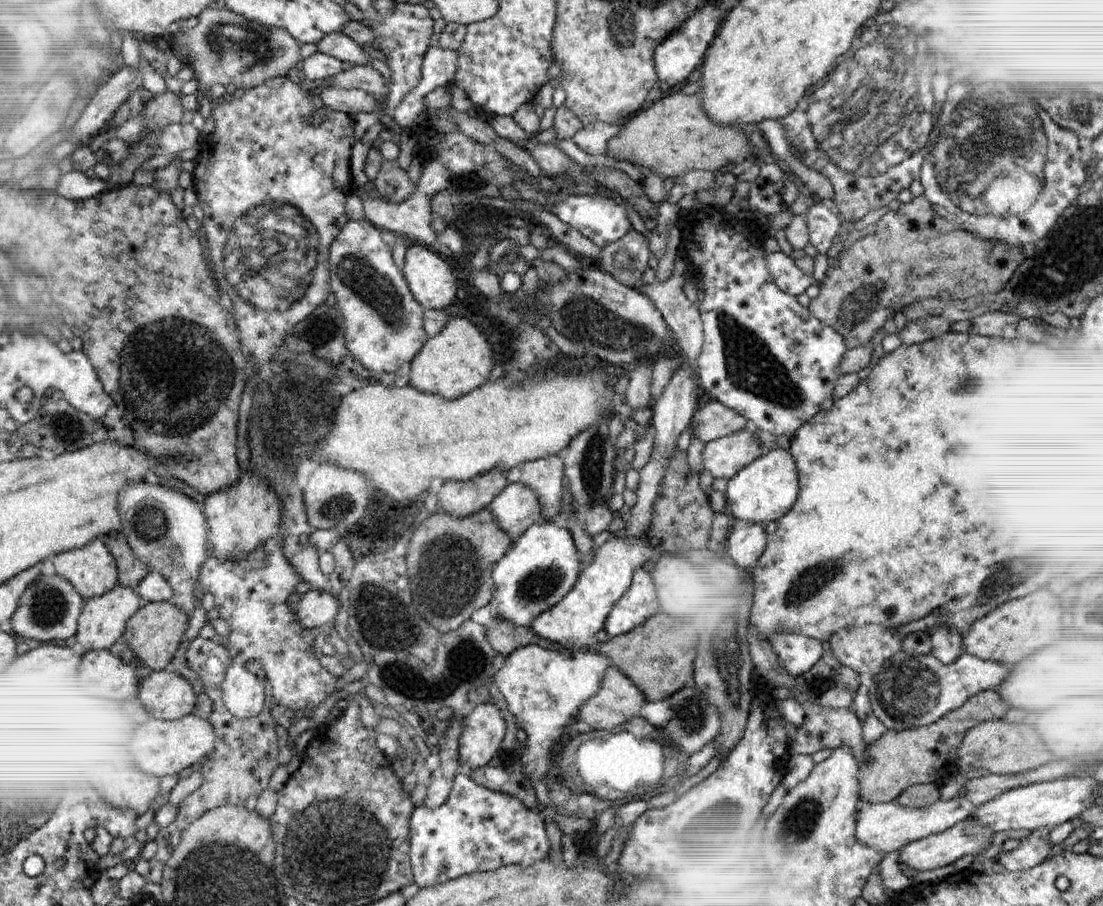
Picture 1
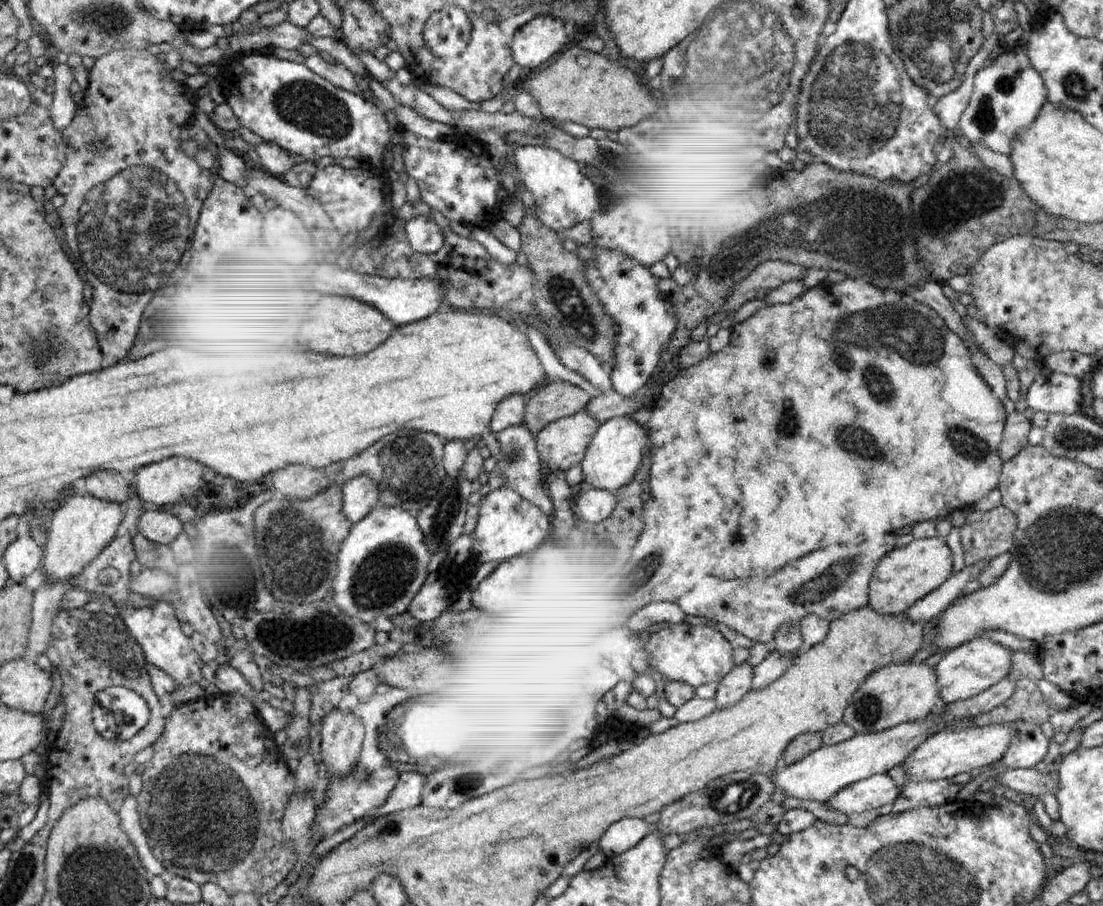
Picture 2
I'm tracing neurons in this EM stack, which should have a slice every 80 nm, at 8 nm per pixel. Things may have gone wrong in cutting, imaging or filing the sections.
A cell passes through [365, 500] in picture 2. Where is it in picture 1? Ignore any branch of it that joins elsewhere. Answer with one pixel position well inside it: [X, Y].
[516, 509]

